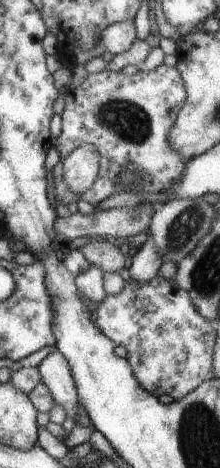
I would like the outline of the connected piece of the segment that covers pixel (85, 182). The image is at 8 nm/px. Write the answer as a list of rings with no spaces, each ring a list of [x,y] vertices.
[[[93,145],[80,146],[65,159],[61,182],[77,195],[82,195],[98,179],[101,159],[102,154]]]

